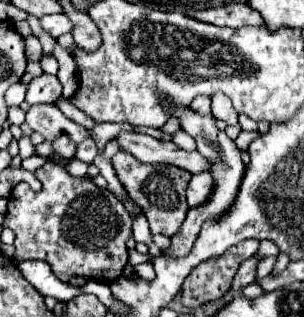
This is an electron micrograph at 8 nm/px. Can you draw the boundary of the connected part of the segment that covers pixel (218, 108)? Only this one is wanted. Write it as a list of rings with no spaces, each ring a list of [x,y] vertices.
[[[214,94],[212,96],[212,116],[218,118],[218,120],[228,122],[230,126],[238,124],[238,114],[232,108],[232,102],[226,94]]]

